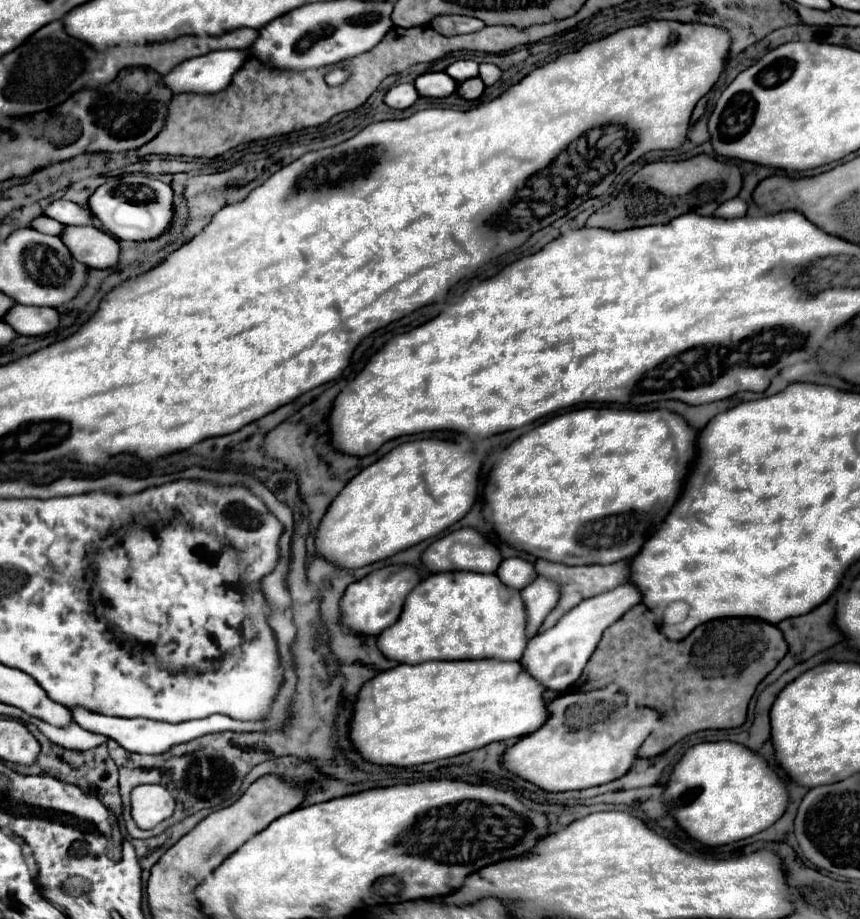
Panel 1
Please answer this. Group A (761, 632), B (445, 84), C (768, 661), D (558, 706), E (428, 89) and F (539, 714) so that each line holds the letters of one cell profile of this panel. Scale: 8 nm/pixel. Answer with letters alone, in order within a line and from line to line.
A C
B E
D
F

